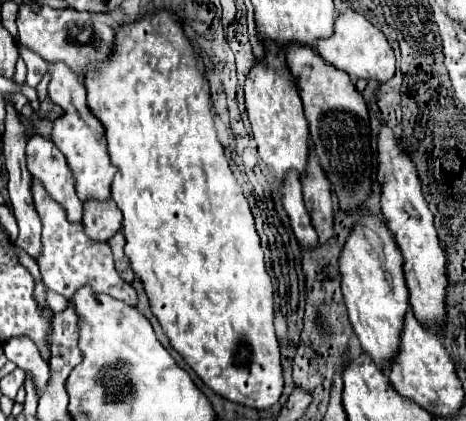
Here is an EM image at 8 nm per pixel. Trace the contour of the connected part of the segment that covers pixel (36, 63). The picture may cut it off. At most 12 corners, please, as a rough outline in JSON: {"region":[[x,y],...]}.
{"region":[[17,39],[19,57],[27,65],[29,87],[37,87],[49,65],[23,47]]}

